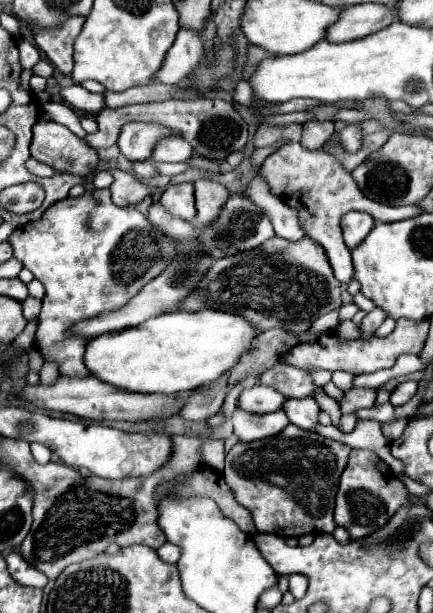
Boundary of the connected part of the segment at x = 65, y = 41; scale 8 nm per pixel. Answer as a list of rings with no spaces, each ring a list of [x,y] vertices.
[[[84,18],[66,20],[60,28],[36,30],[34,32],[35,44],[45,53],[50,62],[56,66],[58,72],[70,74],[72,72],[72,52],[74,40],[80,34]]]

